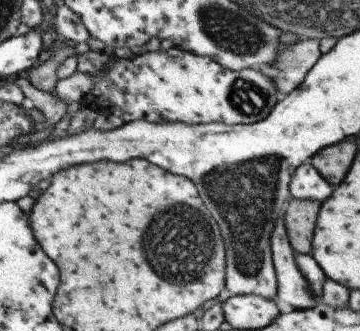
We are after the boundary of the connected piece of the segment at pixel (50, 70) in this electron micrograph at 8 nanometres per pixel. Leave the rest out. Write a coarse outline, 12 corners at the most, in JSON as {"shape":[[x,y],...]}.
{"shape":[[73,46],[56,48],[49,60],[27,75],[36,87],[52,92],[60,82],[61,62],[79,56]]}

